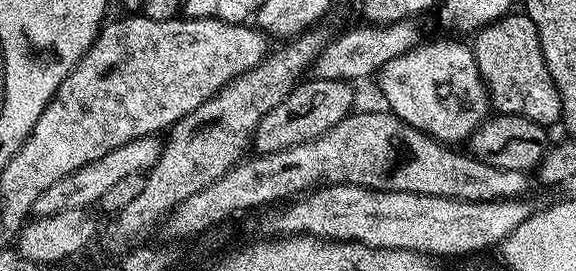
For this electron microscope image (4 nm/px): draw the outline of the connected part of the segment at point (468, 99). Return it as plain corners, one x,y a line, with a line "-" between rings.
444,39
438,43
428,43
417,45
411,51
405,53
402,57
394,57
394,61
390,61
378,73
378,80
380,79
380,91
384,94
387,110
391,111
393,115
397,115
402,121
406,121
406,125
410,125
414,129
418,129
422,133
426,133
431,139
437,139
440,143
447,143
449,145
460,145
460,142
471,140
471,137
480,128
480,124
490,115
490,96
488,88
484,86
484,78
480,76
480,70
476,64
476,53
471,46
468,47
464,43
454,43
448,39

